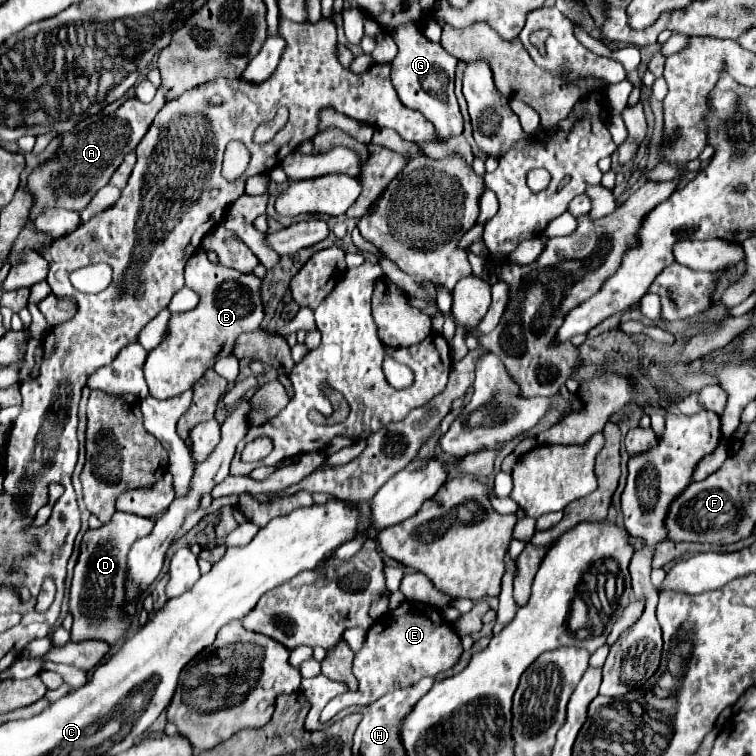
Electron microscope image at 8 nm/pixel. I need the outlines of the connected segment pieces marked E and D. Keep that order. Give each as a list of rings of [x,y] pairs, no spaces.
[[[400,605],[398,609],[378,617],[366,635],[362,651],[354,657],[352,671],[358,679],[358,691],[348,691],[332,699],[322,711],[320,721],[326,723],[350,705],[370,705],[394,689],[410,687],[422,677],[434,677],[446,669],[452,669],[460,655],[460,639],[450,631],[450,625],[442,619],[440,609],[432,605]]]
[[[114,513],[106,525],[84,533],[70,587],[70,613],[74,617],[70,635],[74,643],[86,639],[116,643],[126,635],[134,617],[134,605],[122,609],[122,597],[126,597],[126,553],[130,551],[130,545],[146,537],[150,529],[154,529],[154,519],[138,517],[134,513]]]

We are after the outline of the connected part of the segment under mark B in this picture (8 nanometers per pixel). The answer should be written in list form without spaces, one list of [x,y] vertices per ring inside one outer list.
[[[202,259],[186,263],[186,285],[200,295],[200,303],[186,313],[172,315],[168,333],[144,363],[144,375],[150,395],[170,399],[190,389],[206,369],[214,367],[220,353],[230,355],[242,333],[260,329],[264,319],[264,301],[260,295],[262,279],[252,273],[238,273],[226,267],[202,267]]]

